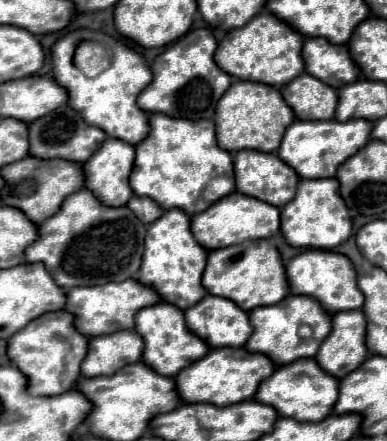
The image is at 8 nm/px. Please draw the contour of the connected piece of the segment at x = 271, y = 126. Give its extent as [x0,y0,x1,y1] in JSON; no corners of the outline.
[214,81,294,153]

